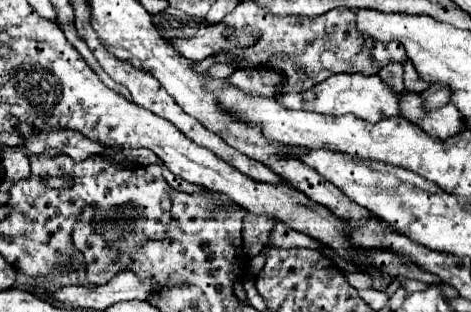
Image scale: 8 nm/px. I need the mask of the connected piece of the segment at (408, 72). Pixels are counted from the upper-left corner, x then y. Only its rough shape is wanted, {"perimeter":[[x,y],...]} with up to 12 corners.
{"perimeter":[[410,61],[404,63],[404,89],[420,93],[428,87]]}

